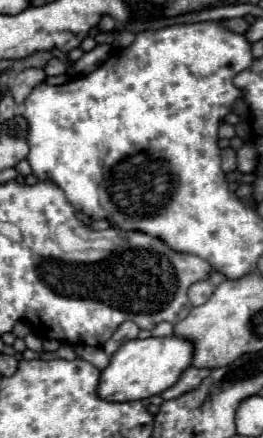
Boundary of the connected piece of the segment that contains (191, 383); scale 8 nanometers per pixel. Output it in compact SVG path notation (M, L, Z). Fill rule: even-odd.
M194 366L188 368L188 370L182 374L182 378L178 380L178 384L174 384L174 386L168 388L166 392L162 392L162 398L164 398L164 400L172 400L172 398L178 398L178 396L182 396L182 394L198 388L200 382L202 382L208 374L210 374L210 370L206 370L206 368L204 368L204 370L194 368Z

